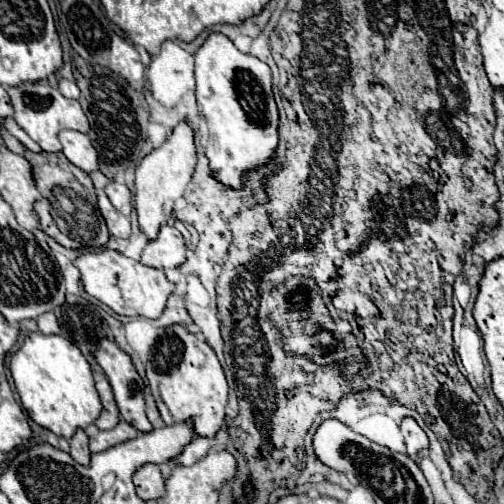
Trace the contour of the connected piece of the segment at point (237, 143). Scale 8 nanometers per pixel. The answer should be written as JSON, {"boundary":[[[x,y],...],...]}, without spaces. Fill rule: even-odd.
{"boundary":[[[211,33],[195,53],[197,105],[209,125],[205,155],[213,179],[229,189],[243,189],[243,175],[267,165],[279,143],[279,111],[271,91],[271,69],[257,57],[241,53],[225,35]]]}

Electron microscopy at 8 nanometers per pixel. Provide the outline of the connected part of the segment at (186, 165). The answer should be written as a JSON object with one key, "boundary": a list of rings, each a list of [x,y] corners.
{"boundary":[[[179,123],[173,135],[159,149],[149,153],[137,167],[135,209],[139,215],[139,229],[147,235],[147,239],[155,239],[161,225],[169,221],[173,203],[185,193],[187,185],[191,183],[195,163],[197,163],[197,155],[195,155],[195,143],[193,143],[193,129],[187,123]]]}

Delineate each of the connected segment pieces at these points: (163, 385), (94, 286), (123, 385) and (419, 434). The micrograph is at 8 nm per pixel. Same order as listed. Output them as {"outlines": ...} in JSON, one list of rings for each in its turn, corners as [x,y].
{"outlines":[[[[183,325],[167,327],[167,335],[155,343],[145,365],[151,395],[165,425],[193,423],[195,437],[215,437],[225,423],[227,381],[213,349],[189,333]]],[[[83,249],[81,255],[73,261],[81,273],[85,291],[111,307],[117,315],[141,315],[149,319],[161,317],[165,303],[173,291],[173,285],[167,281],[165,273],[155,267],[147,267],[139,261],[133,261],[113,249]]],[[[103,339],[95,353],[97,363],[103,367],[105,375],[115,393],[117,407],[127,423],[131,423],[137,431],[149,433],[153,425],[145,415],[145,401],[143,401],[143,379],[135,371],[127,353],[123,353],[115,341]]],[[[411,417],[403,419],[401,431],[403,431],[403,435],[405,435],[405,445],[407,445],[407,453],[409,453],[409,455],[415,455],[415,453],[419,453],[421,449],[427,449],[427,447],[429,447],[429,441],[427,441],[425,431],[423,431]]]]}

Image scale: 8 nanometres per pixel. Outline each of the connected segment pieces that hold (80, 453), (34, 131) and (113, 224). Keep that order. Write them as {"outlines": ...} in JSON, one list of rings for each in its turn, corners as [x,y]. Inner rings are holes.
{"outlines":[[[[77,429],[77,433],[69,439],[71,443],[71,455],[73,459],[77,459],[81,465],[89,465],[89,459],[91,459],[91,453],[89,453],[89,447],[87,447],[87,435],[83,429]]],[[[21,83],[17,87],[9,87],[9,97],[13,105],[13,119],[15,123],[35,141],[43,147],[43,151],[61,151],[61,143],[57,143],[57,131],[63,129],[75,129],[81,133],[89,131],[89,121],[85,119],[85,113],[75,99],[63,97],[55,87],[49,83]]],[[[99,191],[97,195],[99,195],[99,203],[97,203],[97,205],[99,205],[99,211],[101,211],[107,227],[109,227],[109,233],[115,235],[115,237],[127,239],[127,237],[131,235],[131,223],[129,223],[129,219],[127,219],[125,215],[121,215],[121,213],[111,205],[111,201],[107,199],[107,195],[105,195],[103,191]]]]}

